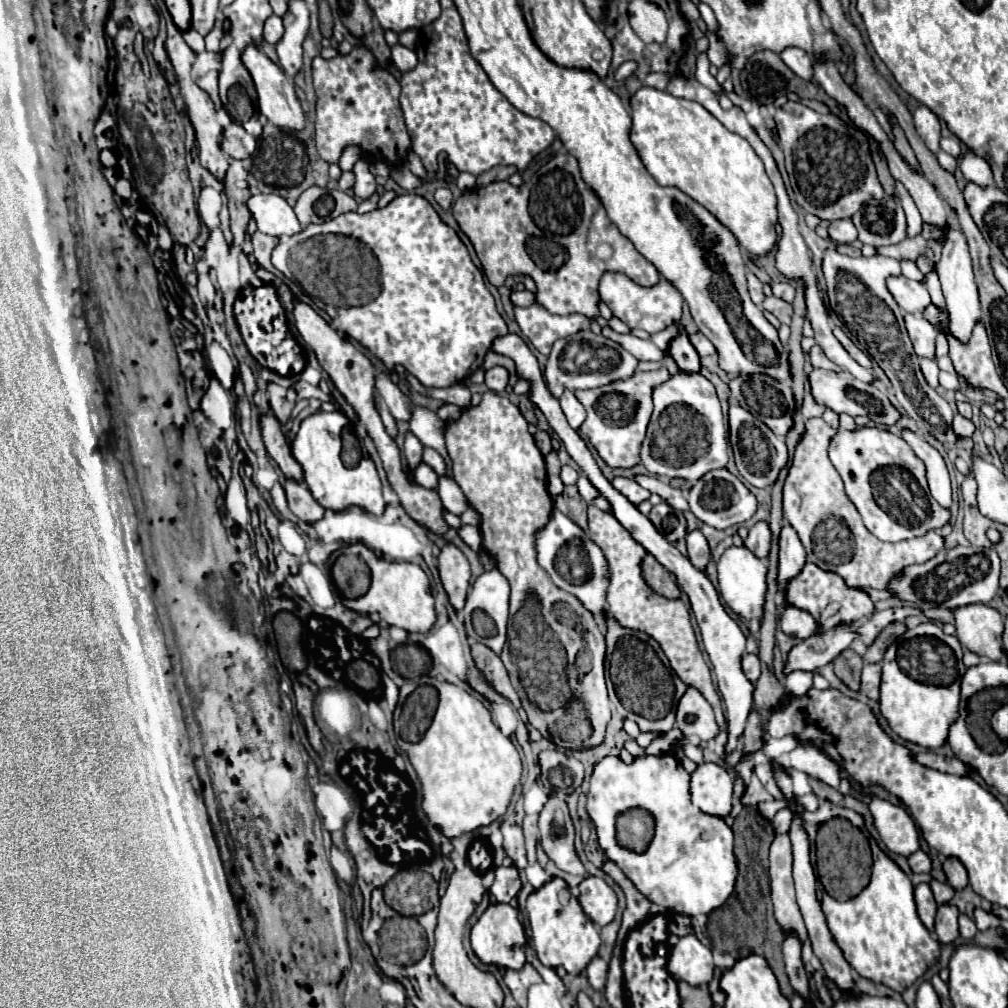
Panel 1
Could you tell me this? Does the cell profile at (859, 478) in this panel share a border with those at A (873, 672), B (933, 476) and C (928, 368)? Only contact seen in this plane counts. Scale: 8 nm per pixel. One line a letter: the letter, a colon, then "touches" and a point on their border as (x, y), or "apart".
A: apart
B: touches (925, 473)
C: apart

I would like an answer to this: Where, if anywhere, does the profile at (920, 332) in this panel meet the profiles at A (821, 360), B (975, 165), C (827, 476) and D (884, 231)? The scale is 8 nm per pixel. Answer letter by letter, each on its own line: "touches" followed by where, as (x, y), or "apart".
A: apart
B: apart
C: apart
D: apart

